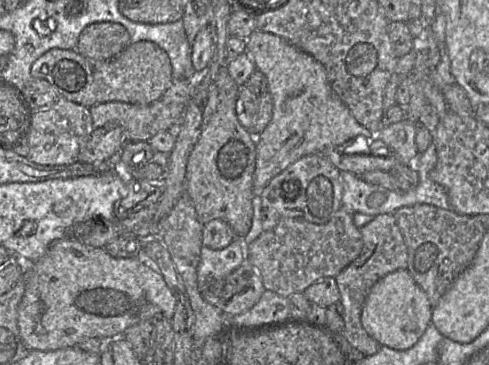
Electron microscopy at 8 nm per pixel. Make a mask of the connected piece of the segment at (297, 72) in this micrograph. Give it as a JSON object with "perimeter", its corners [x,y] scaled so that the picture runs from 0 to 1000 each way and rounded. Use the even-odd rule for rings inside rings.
{"perimeter":[[[519,85],[501,110],[524,192],[546,219],[548,255],[558,274],[554,332],[524,378],[524,449],[517,532],[534,532],[556,488],[620,427],[658,422],[730,375],[763,381],[730,334],[710,290],[681,249],[661,178],[556,90]]]}

